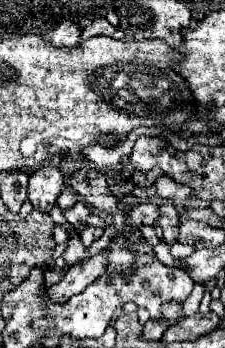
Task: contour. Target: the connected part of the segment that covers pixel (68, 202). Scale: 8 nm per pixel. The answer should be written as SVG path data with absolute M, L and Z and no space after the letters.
M68 186L68 188L64 188L64 190L62 190L62 194L58 196L56 206L60 206L62 210L68 210L68 208L72 208L76 202L78 202L78 194Z

